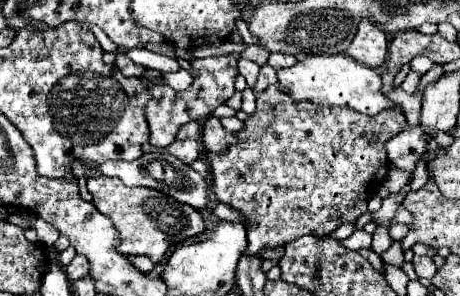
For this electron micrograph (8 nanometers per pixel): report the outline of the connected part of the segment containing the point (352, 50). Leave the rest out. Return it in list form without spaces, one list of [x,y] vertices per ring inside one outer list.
[[[363,19],[353,37],[353,43],[347,49],[347,55],[367,67],[381,67],[387,59],[385,33],[379,31],[369,19]]]

